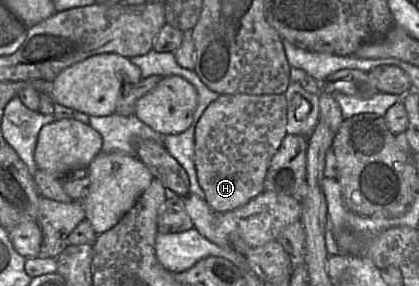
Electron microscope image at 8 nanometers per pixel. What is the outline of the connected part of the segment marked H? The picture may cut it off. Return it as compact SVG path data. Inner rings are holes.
M284 94L220 95L195 128L195 166L205 201L217 213L235 210L264 192L270 162L288 135Z

